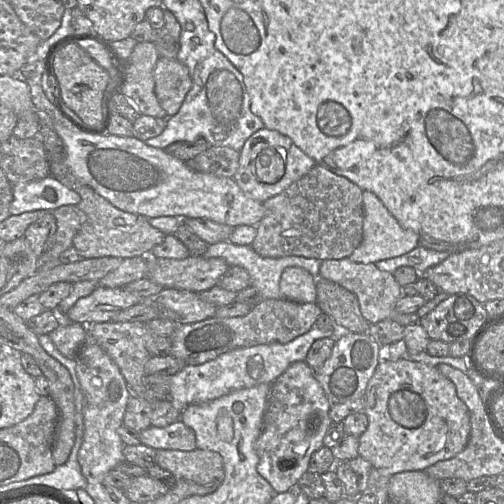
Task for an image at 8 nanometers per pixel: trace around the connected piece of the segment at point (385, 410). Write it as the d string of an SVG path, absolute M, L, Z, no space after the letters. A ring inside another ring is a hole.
M407 359L381 360L364 398L368 426L359 437L358 455L378 471L387 475L424 471L467 446L471 431L468 408L457 396L453 382L436 367Z

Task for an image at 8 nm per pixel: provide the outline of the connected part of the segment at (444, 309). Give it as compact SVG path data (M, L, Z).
M451 294L418 322L427 332L430 340L441 340L448 344L469 340L470 343L490 321L484 305L468 294Z

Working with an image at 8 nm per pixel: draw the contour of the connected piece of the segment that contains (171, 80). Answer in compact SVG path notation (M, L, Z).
M159 57L155 70L155 93L168 116L175 115L192 87L187 66L178 59Z

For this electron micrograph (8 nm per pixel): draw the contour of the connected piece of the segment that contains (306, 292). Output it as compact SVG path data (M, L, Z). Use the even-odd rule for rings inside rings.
M287 267L280 278L282 298L297 303L316 302L316 279L304 268Z

